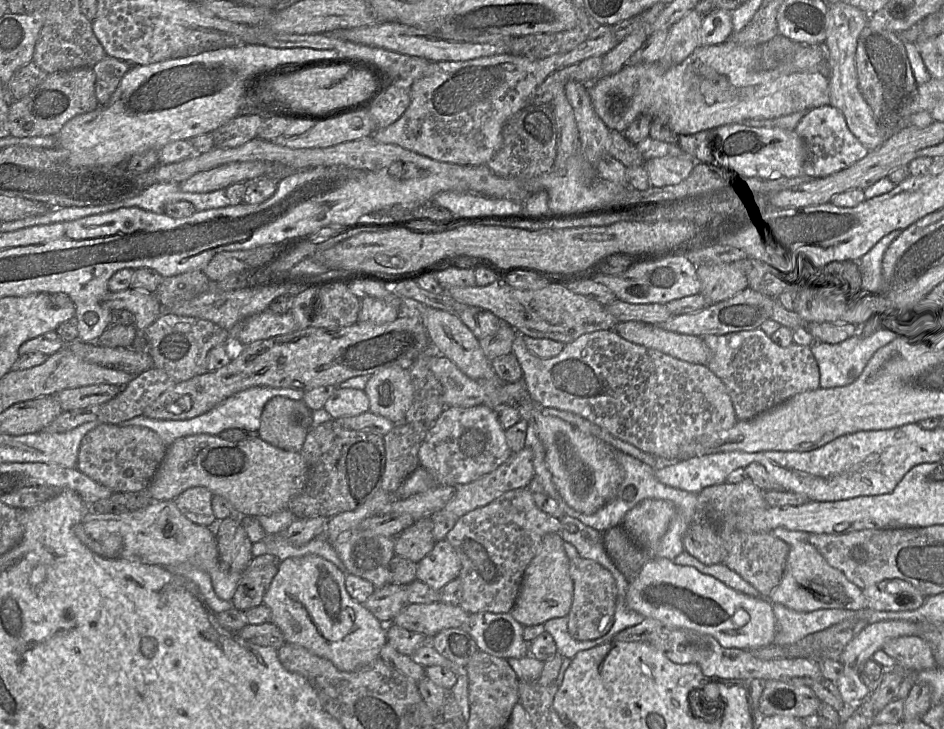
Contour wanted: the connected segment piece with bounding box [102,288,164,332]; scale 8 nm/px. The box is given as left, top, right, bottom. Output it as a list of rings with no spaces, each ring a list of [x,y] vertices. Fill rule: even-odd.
[[[135,288],[108,293],[103,298],[102,306],[110,311],[124,309],[131,312],[138,332],[143,332],[164,312],[153,293]]]

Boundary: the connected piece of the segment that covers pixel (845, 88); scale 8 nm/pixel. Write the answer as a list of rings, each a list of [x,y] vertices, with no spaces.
[[[844,2],[829,3],[830,25],[824,48],[830,65],[830,105],[844,115],[848,128],[869,150],[875,150],[886,140],[885,132],[874,117],[873,110],[864,99],[860,88],[855,64],[855,53],[860,33],[868,24],[870,14]]]

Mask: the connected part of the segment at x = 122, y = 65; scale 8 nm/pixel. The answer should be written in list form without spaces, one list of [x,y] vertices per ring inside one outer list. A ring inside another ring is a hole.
[[[107,56],[92,67],[96,75],[95,93],[99,105],[109,101],[131,66],[127,61]]]

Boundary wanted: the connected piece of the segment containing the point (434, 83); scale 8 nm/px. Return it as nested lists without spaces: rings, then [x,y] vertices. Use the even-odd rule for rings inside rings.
[[[600,25],[571,51],[543,59],[498,54],[468,61],[431,62],[425,76],[409,88],[411,102],[403,115],[372,136],[380,143],[396,144],[439,162],[486,165],[502,146],[505,121],[530,104],[534,91],[551,73],[589,57],[603,57],[619,42],[612,26]]]

